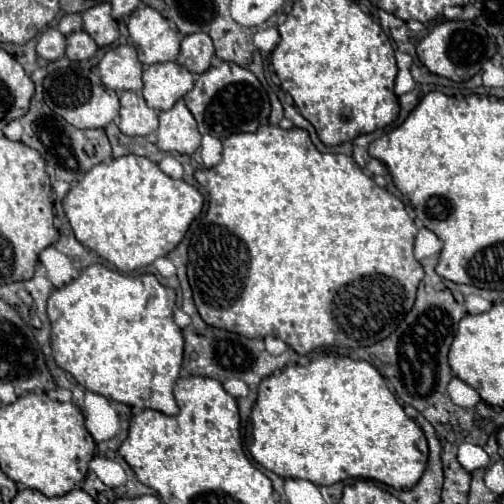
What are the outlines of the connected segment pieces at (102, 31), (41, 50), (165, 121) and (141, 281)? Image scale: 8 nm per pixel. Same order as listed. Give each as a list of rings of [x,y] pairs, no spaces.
[[[108,2],[96,4],[82,14],[84,30],[96,40],[98,46],[108,46],[118,38],[118,24],[112,18],[112,8]]]
[[[48,28],[48,30],[40,36],[40,40],[38,40],[38,44],[36,44],[38,56],[42,56],[42,58],[46,58],[46,60],[56,60],[56,58],[60,58],[60,56],[64,54],[64,50],[66,50],[66,38],[64,38],[56,28]]]
[[[178,100],[170,110],[160,112],[160,126],[156,138],[156,146],[164,152],[194,154],[198,150],[200,132],[184,100]]]
[[[92,264],[80,272],[70,284],[56,288],[48,298],[48,316],[54,324],[52,352],[56,364],[70,372],[78,384],[90,392],[98,392],[108,400],[122,402],[136,408],[152,408],[168,416],[178,414],[178,404],[172,386],[182,368],[184,338],[182,330],[172,318],[176,292],[162,286],[154,274],[130,276],[110,270],[102,264]]]

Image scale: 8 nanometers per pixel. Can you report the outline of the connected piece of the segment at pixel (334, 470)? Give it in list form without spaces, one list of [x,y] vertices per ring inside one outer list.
[[[328,354],[314,358],[306,366],[286,366],[278,374],[260,382],[258,400],[250,418],[252,458],[282,478],[304,478],[318,486],[330,486],[346,478],[368,478],[384,482],[394,490],[410,490],[426,468],[428,444],[424,432],[412,418],[406,416],[380,372],[364,360]]]

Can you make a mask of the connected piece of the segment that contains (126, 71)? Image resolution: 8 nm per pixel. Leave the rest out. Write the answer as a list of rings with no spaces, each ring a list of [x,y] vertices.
[[[118,46],[104,54],[98,64],[100,80],[104,86],[120,90],[142,90],[142,64],[134,46]]]

